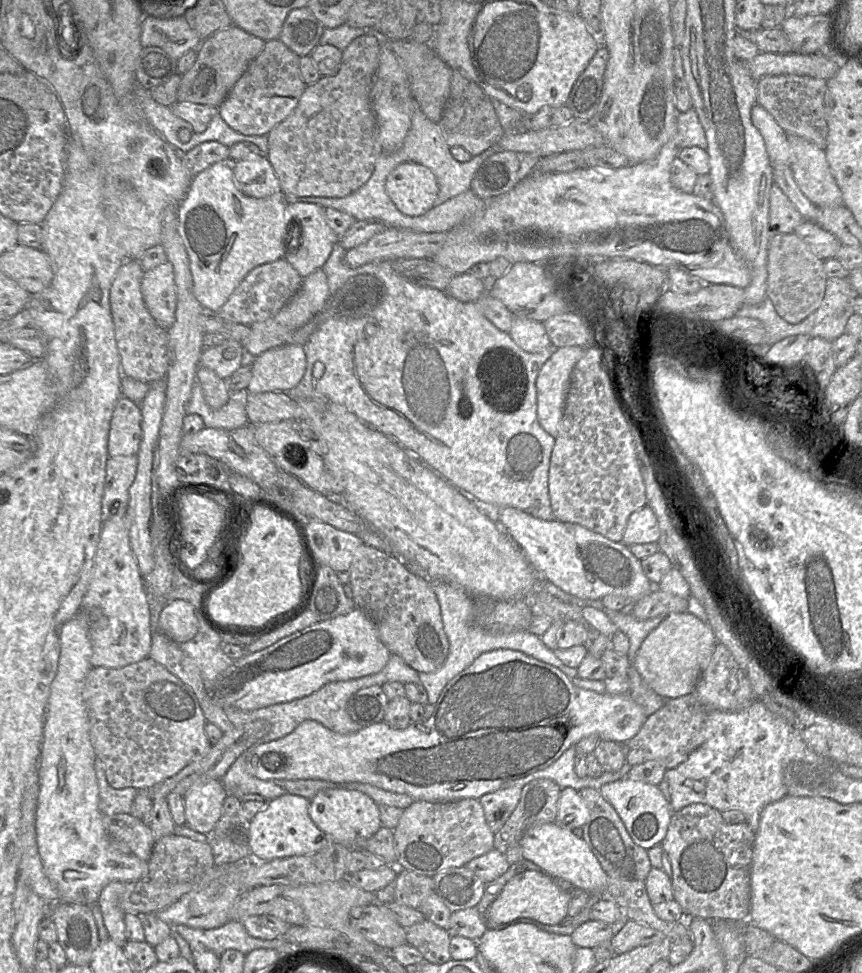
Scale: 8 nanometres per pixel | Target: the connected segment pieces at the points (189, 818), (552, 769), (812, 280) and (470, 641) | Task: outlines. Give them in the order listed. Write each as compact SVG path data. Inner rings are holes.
M217 779L198 780L183 795L186 825L197 832L211 834L223 815L227 791Z
M575 745L570 746L555 762L543 770L531 773L523 778L510 781L506 787L517 787L522 789L526 784L538 779L550 779L561 789L571 787L576 791L583 788L600 788L610 782L627 777L629 768L625 762L623 768L617 772L603 772L601 776L592 778L589 776L579 777L574 770L574 760L576 756Z
M794 232L771 236L767 257L766 294L777 313L787 322L799 323L820 306L828 278L823 263L824 260L818 258Z
M431 580L431 588L434 591L441 612L444 632L449 641L449 652L443 666L432 673L420 672L420 682L426 689L428 704L424 706L424 718L428 719L434 712L434 704L437 702L446 684L457 674L468 667L482 653L496 649L511 649L522 652L539 661L550 664L563 672L571 681L577 676L577 668L566 666L558 659L554 651L549 649L541 637L532 634L528 630L513 631L509 633L488 631L479 627L474 622L474 607L472 596L462 588L442 580Z

